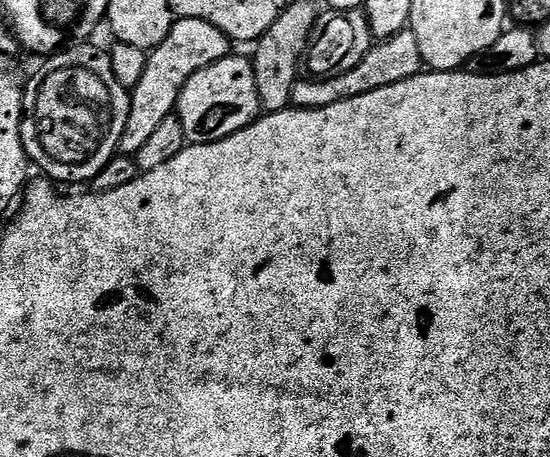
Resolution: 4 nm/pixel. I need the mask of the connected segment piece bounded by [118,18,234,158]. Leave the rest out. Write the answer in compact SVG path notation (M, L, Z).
M202 18L177 19L172 25L170 34L148 52L146 71L138 81L138 86L131 89L128 102L128 117L124 133L120 139L119 155L136 157L138 150L156 131L156 127L167 116L173 115L176 103L180 101L180 91L198 74L198 70L206 70L214 62L226 58L233 51L233 41L229 40L218 26L210 26L210 22L202 22Z

